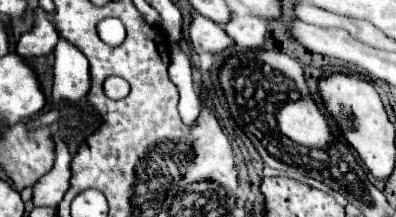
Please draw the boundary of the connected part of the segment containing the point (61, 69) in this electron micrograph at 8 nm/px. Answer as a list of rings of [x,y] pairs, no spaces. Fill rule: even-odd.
[[[65,41],[58,43],[54,51],[53,74],[50,97],[53,108],[63,99],[83,101],[89,89],[89,63],[79,49],[67,45]]]

